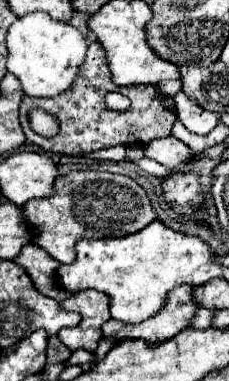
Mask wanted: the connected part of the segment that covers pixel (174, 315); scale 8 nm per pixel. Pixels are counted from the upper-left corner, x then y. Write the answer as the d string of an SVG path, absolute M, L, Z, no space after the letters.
M181 285L177 291L169 293L169 303L165 309L157 315L153 315L147 321L141 321L137 325L121 323L117 319L109 319L103 325L103 337L115 337L121 339L145 339L147 343L155 343L161 339L171 339L179 331L187 329L199 311L199 305L193 299L191 285Z

